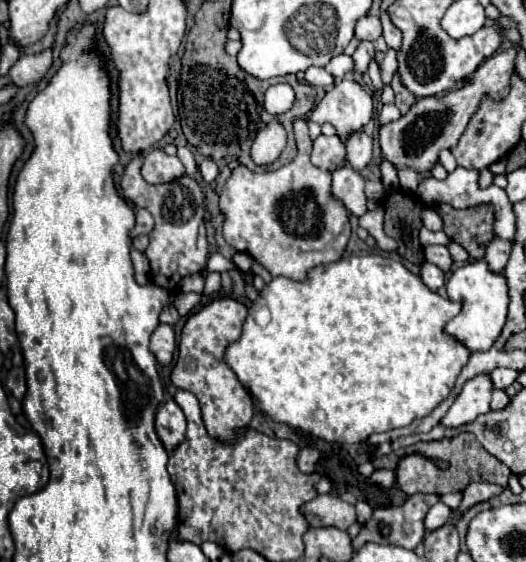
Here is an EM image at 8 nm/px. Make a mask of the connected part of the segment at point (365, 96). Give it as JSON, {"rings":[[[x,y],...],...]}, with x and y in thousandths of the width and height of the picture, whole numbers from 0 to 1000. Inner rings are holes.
{"rings":[[[648,144],[591,198],[591,215],[614,222],[629,219],[644,247],[656,254],[667,237],[690,230],[709,205],[705,169],[675,144]]]}

